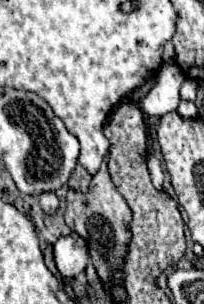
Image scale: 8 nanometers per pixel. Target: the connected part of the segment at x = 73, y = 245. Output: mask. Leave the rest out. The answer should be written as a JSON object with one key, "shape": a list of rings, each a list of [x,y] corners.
{"shape":[[[76,233],[60,237],[54,243],[54,261],[62,277],[76,277],[88,263],[86,241]]]}

